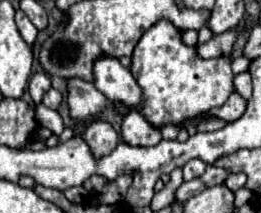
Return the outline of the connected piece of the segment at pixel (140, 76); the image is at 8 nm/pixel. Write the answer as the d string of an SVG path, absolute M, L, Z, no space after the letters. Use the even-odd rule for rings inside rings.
M167 20L157 22L141 36L133 50L129 70L143 90L143 104L131 108L121 102L113 102L113 106L123 116L131 110L141 112L145 120L155 128L163 128L165 124L177 126L183 120L193 118L195 114L223 106L233 92L231 60L227 56L211 60L199 58L195 54L195 48L187 48L181 42L181 32Z

